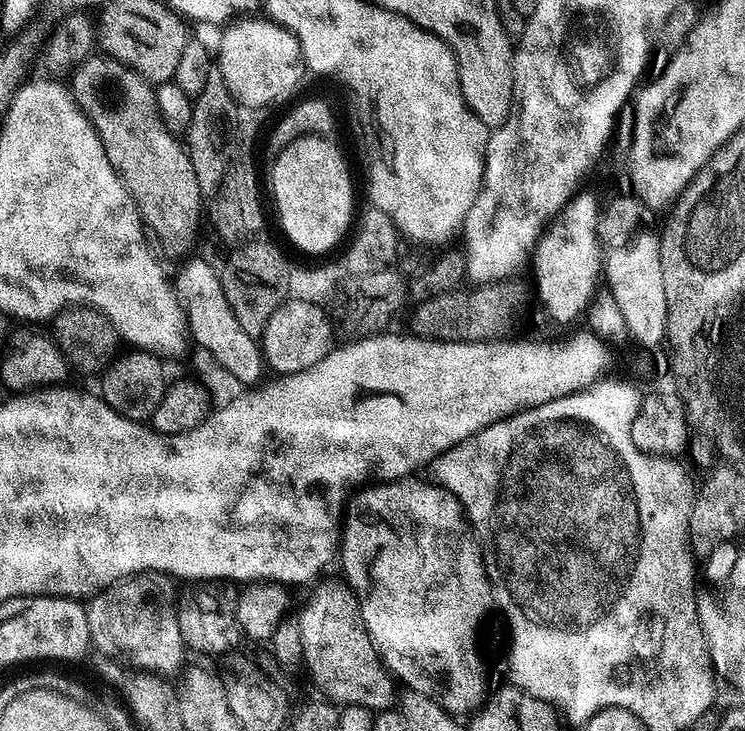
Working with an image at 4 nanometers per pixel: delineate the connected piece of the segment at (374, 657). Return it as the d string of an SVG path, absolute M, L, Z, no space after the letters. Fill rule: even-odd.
M339 583L315 585L316 593L309 600L308 609L300 616L302 658L312 667L316 684L329 701L340 706L364 707L379 714L391 709L395 700L397 703L398 684L372 645L355 591L347 583Z

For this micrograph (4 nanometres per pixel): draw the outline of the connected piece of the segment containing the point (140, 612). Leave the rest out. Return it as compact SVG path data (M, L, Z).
M147 572L125 577L99 590L86 606L93 647L137 671L172 678L181 670L188 652L173 586L176 584L170 576Z

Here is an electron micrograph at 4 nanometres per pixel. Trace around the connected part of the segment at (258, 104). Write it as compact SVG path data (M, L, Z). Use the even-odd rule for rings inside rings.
M244 18L244 20L238 24L233 23L229 25L230 27L222 36L222 40L220 42L220 56L218 52L218 67L220 72L223 74L224 81L228 84L228 88L231 91L233 97L235 97L238 104L245 109L248 108L262 108L268 104L274 103L276 100L280 100L282 98L290 98L294 92L292 91L292 86L290 84L294 84L294 82L302 82L306 76L306 65L304 63L303 56L301 54L301 46L298 42L295 35L292 32L286 31L285 28L281 27L278 24L273 23L271 20L264 18L264 20L248 20L252 18Z

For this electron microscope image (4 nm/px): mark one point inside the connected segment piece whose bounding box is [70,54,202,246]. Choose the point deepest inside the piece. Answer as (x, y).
(120, 102)

